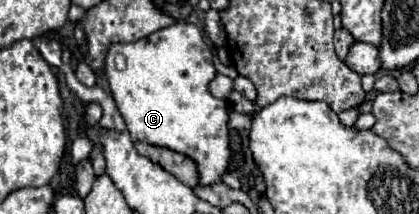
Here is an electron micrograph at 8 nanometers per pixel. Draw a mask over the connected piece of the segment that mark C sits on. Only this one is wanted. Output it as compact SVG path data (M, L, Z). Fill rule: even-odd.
M176 22L168 28L162 28L138 42L130 44L112 44L106 56L104 76L108 78L114 102L128 126L132 140L148 142L154 146L162 146L174 152L180 152L192 158L198 166L200 186L212 186L222 182L222 174L230 164L230 134L228 134L228 102L214 98L208 90L208 84L216 76L216 68L212 64L212 52L202 38L202 32L188 22Z

